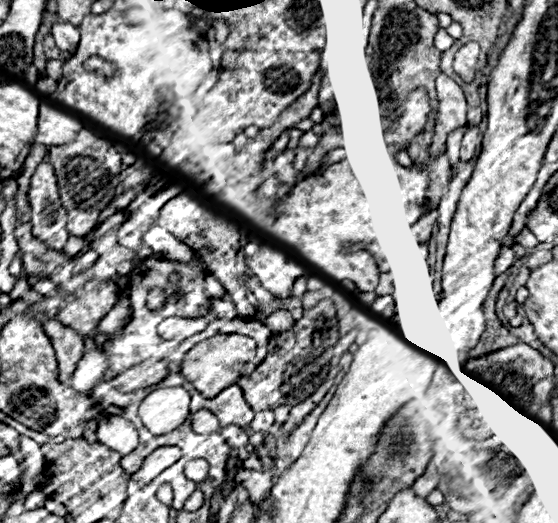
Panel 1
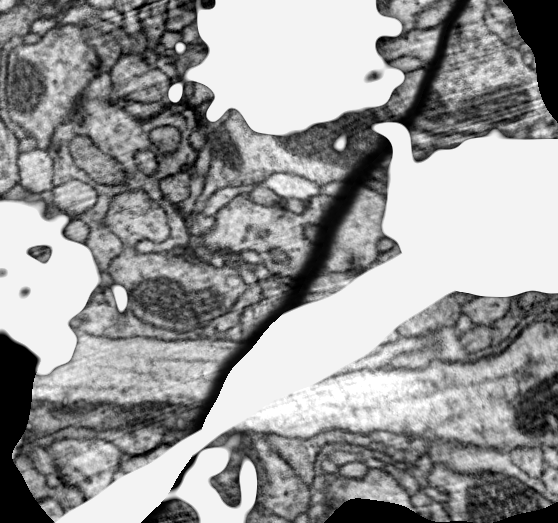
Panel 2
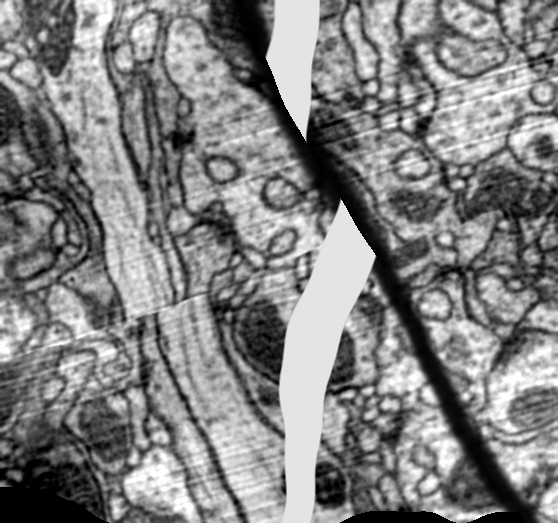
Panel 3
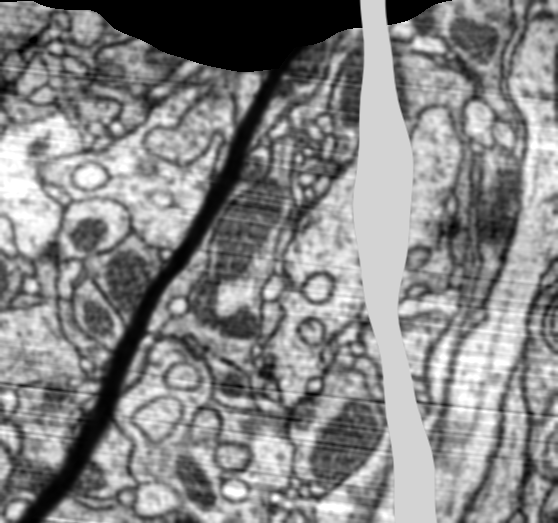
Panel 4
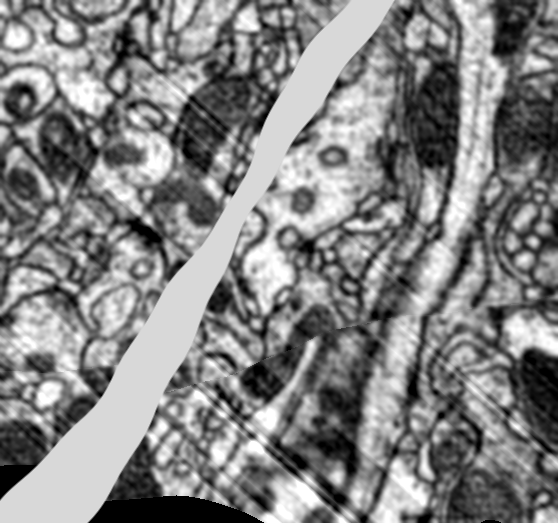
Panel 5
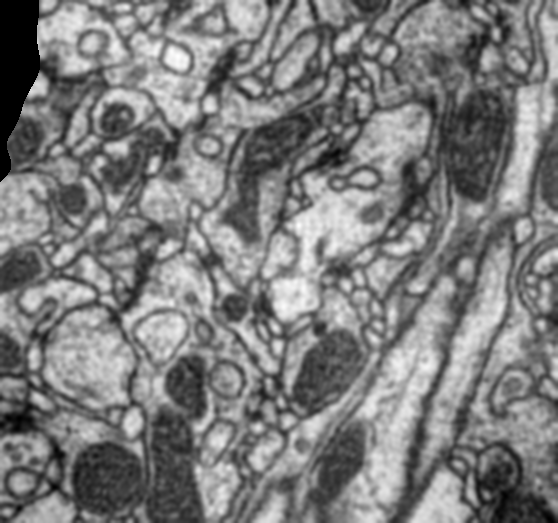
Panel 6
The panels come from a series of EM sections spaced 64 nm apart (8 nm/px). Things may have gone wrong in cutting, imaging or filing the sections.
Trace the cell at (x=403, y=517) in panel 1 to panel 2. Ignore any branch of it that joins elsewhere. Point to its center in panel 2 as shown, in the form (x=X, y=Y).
(x=89, y=466)

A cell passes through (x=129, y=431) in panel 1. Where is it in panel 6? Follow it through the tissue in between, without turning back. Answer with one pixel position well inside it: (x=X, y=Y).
(x=132, y=424)

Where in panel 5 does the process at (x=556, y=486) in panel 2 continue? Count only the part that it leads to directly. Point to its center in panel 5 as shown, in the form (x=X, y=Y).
(x=549, y=50)

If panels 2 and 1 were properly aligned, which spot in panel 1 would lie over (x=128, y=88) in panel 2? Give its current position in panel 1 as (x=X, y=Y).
(x=83, y=313)

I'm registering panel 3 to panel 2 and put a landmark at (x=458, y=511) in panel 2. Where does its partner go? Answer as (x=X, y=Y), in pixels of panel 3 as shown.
(x=2, y=158)

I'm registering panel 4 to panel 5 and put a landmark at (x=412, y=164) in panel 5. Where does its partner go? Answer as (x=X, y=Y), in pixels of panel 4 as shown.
(x=467, y=248)

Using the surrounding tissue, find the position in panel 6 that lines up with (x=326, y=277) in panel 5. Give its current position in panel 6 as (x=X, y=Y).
(x=355, y=305)

